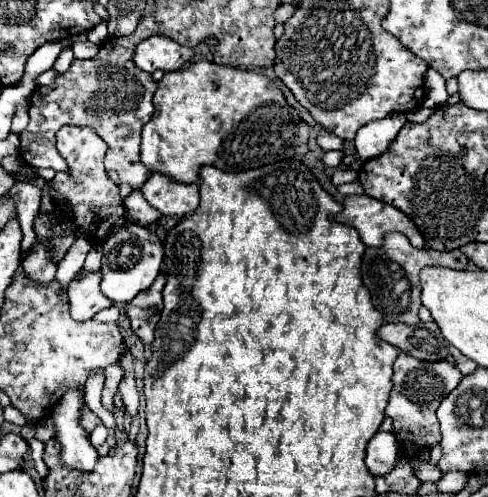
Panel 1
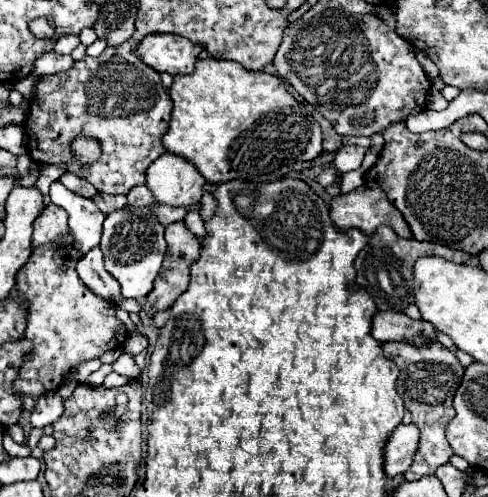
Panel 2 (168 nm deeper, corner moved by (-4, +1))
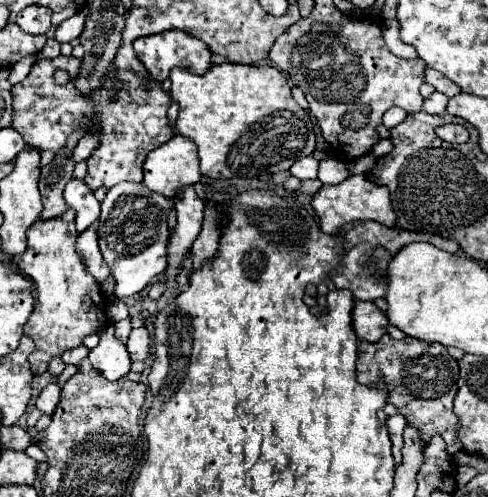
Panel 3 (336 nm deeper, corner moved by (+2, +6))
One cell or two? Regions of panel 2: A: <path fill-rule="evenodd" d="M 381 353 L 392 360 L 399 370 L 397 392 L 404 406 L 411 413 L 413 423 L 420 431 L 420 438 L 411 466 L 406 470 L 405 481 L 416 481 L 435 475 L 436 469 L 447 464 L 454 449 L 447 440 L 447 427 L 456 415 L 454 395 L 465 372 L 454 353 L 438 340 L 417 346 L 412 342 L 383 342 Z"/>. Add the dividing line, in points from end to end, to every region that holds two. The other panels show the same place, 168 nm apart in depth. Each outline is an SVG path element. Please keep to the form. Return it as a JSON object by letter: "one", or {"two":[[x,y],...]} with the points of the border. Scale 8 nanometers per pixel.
{"A":"one"}

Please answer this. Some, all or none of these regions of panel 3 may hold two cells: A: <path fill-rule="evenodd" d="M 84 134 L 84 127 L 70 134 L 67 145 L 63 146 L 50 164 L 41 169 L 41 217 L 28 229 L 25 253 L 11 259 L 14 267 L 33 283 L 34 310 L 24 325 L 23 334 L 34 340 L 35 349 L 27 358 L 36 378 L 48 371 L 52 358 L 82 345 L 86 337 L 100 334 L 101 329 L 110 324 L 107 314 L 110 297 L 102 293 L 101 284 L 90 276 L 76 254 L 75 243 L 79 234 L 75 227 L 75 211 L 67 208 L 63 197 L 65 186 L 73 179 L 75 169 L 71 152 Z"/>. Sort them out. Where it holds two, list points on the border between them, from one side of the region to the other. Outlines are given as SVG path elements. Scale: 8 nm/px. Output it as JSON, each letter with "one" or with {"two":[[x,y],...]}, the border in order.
{"A":{"two":[[67,208],[62,214],[54,218],[39,218]]}}

